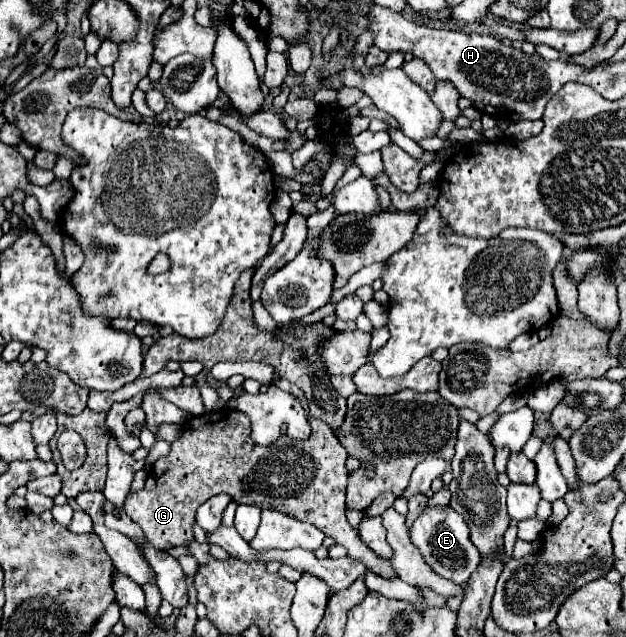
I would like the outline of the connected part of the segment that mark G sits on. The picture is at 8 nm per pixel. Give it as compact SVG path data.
M221 409L217 413L203 413L187 421L181 437L171 445L167 457L155 461L151 471L151 487L141 489L125 499L125 513L135 521L151 545L157 549L179 547L193 539L191 525L195 523L197 509L211 499L213 495L227 493L239 505L255 505L259 509L277 509L295 517L299 521L307 521L321 529L327 537L333 537L339 545L349 551L349 557L357 561L365 561L365 565L389 579L395 579L395 571L387 559L377 557L355 533L355 529L345 519L345 487L347 487L347 473L345 473L345 459L347 453L341 449L337 437L333 435L331 427L327 427L321 419L315 419L307 414L311 421L311 437L307 441L293 441L293 439L277 439L267 447L259 447L251 441L251 425L249 417L237 409Z

